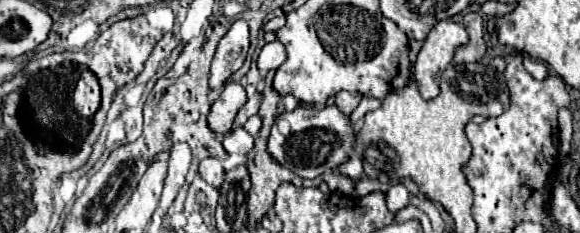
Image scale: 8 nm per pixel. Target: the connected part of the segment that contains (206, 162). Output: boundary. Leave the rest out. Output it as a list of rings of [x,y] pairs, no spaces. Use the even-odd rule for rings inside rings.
[[[207,157],[199,163],[199,175],[213,187],[221,187],[223,179],[225,179],[225,171],[223,171],[223,165],[219,159],[213,159],[213,157]]]

